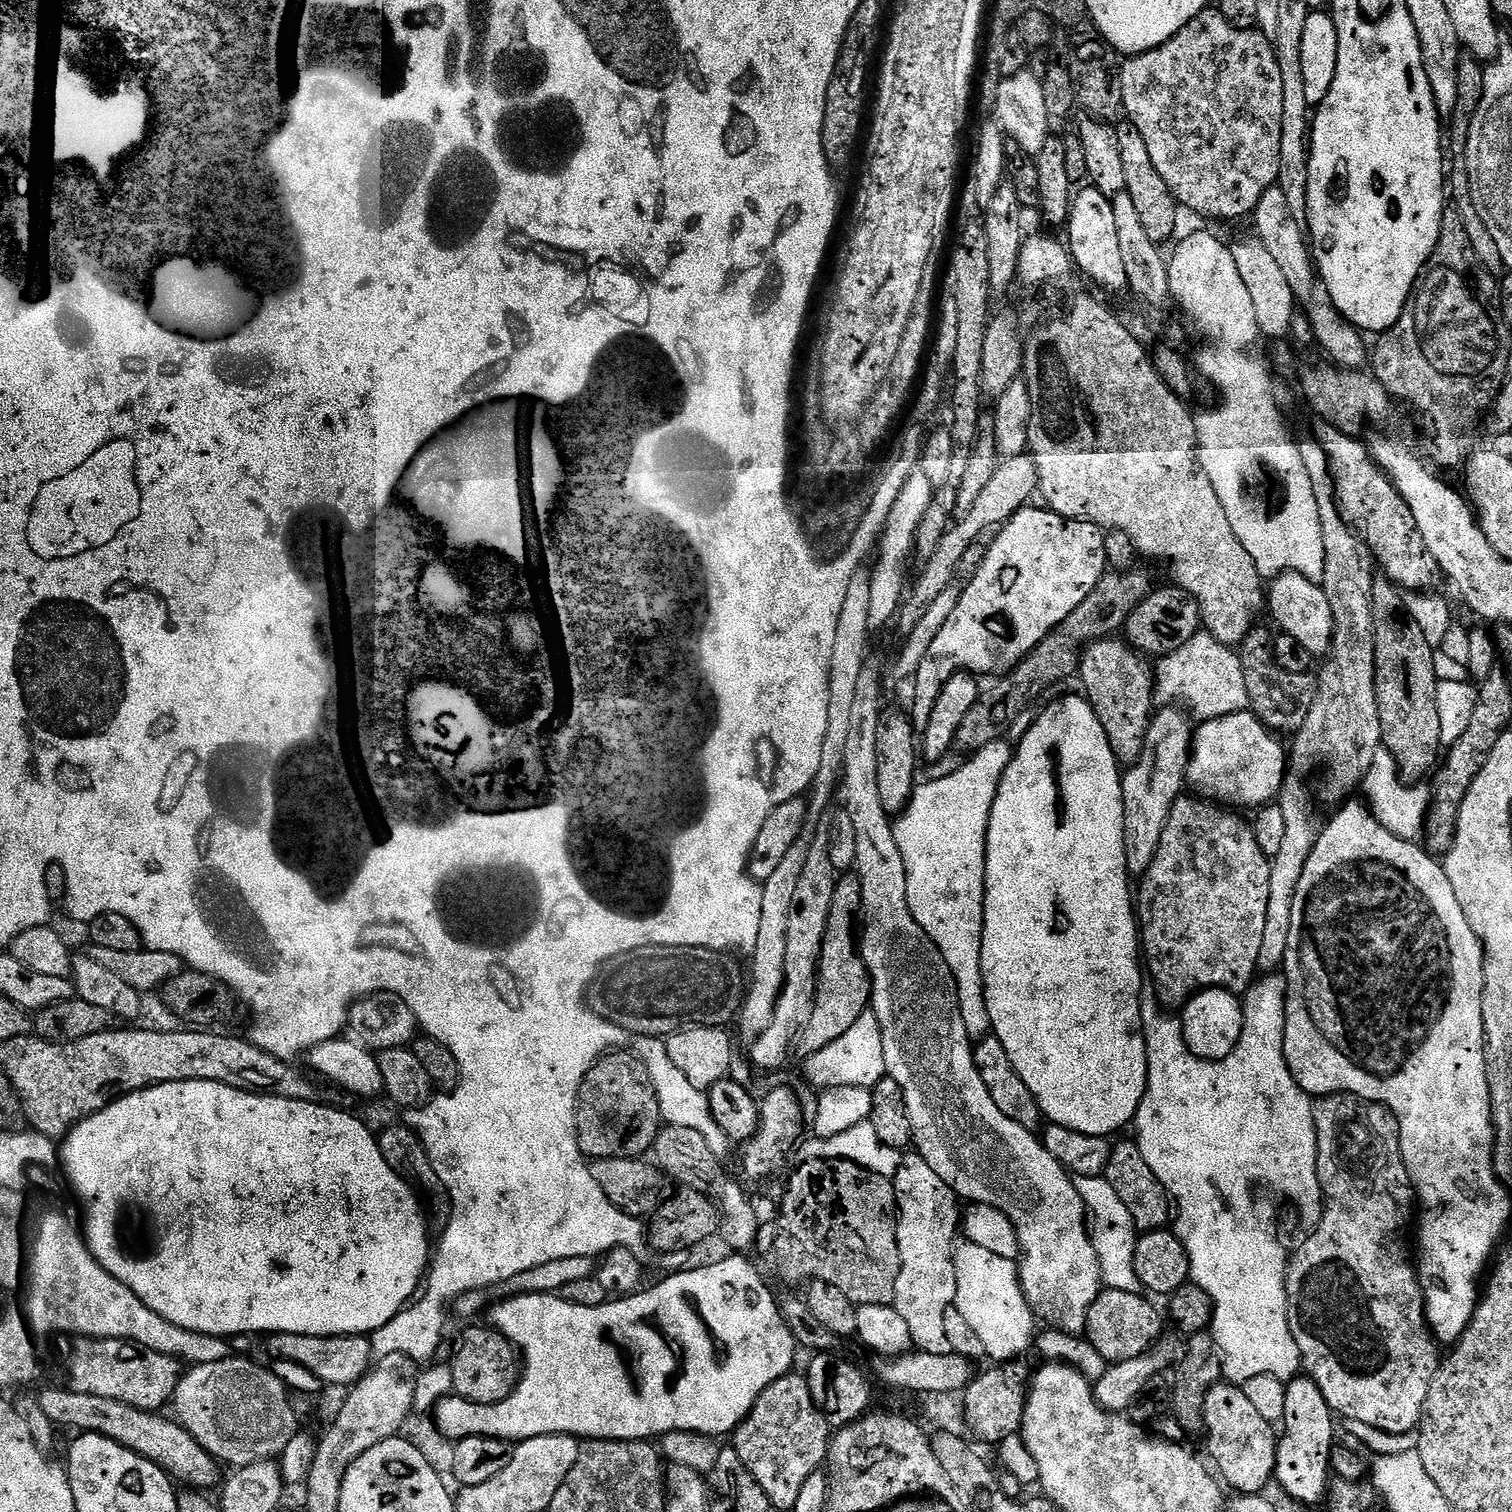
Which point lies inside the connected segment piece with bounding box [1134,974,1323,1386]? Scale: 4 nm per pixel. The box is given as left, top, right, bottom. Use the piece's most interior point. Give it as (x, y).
(1233, 1143)

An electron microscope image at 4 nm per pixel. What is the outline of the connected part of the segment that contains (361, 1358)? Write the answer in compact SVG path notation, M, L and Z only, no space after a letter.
M273 1332L267 1337L268 1352L276 1360L294 1362L306 1366L310 1374L320 1379L321 1385L344 1384L351 1386L368 1375L374 1364L372 1341L367 1335L358 1336L311 1336L310 1334L286 1334Z

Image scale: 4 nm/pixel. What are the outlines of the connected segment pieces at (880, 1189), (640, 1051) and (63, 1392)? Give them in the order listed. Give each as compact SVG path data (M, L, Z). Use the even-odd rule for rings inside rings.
M810 1160L799 1167L788 1180L784 1201L779 1201L778 1223L775 1225L776 1268L788 1283L785 1285L804 1286L813 1280L821 1280L830 1282L830 1286L838 1286L838 1290L857 1306L892 1304L900 1269L896 1233L898 1205L892 1180L848 1160Z
M641 1036L635 1043L635 1055L647 1064L648 1073L654 1082L663 1123L665 1125L690 1126L690 1130L698 1130L698 1134L702 1134L702 1138L706 1138L706 1142L710 1142L710 1150L714 1150L716 1156L727 1157L730 1141L726 1134L722 1134L722 1126L718 1126L718 1122L714 1122L707 1095L699 1092L697 1088L692 1088L690 1082L686 1082L686 1078L682 1078L682 1074L674 1066L674 1062L666 1059L665 1041L651 1036Z
M48 1388L39 1393L38 1399L46 1418L57 1426L69 1424L77 1428L77 1433L93 1432L102 1434L137 1452L150 1462L154 1462L163 1472L168 1473L173 1481L192 1490L209 1490L221 1483L222 1465L199 1444L191 1434L175 1419L167 1420L164 1414L138 1410L134 1406L126 1406L126 1402L114 1402L114 1398L98 1398L98 1394L78 1392L64 1388Z

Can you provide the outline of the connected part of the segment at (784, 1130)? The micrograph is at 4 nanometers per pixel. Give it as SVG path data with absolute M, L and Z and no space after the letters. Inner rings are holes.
M776 1088L768 1092L759 1101L760 1125L754 1136L743 1141L740 1152L740 1172L748 1180L768 1180L784 1168L788 1155L797 1151L806 1132L806 1121L803 1116L801 1097L788 1088Z

